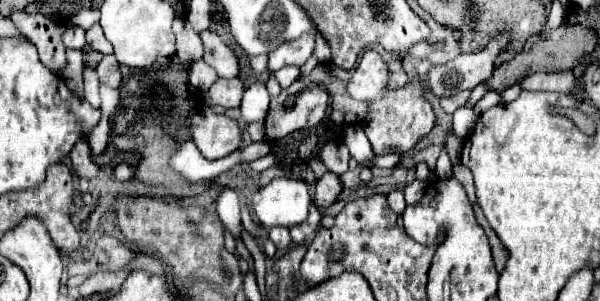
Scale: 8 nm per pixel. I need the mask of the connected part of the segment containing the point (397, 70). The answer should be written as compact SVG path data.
M382 48L383 60L388 63L390 67L390 87L396 89L396 87L404 87L408 77L406 77L406 71L404 71L403 61L398 56L389 53Z

